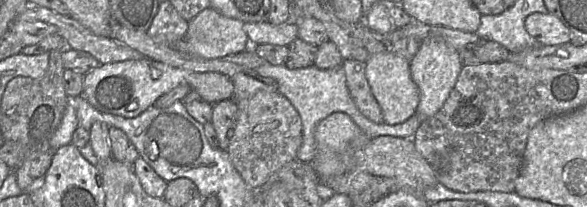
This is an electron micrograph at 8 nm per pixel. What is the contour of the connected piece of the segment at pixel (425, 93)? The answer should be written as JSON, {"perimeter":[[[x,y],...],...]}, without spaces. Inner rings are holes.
{"perimeter":[[[429,37],[420,42],[416,55],[410,61],[410,72],[420,93],[420,101],[415,114],[421,123],[442,108],[456,84],[462,67],[459,50],[447,44],[444,39]]]}

